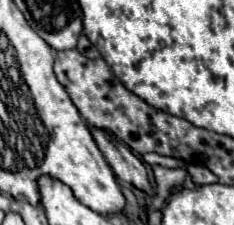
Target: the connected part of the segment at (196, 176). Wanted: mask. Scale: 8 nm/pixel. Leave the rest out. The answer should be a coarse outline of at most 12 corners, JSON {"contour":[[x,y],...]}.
{"contour":[[190,164],[196,184],[214,184],[218,178],[206,166]]}

